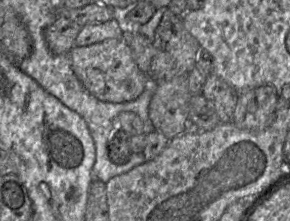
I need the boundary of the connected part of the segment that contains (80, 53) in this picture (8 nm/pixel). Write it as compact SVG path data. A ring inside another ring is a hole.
M109 38L86 46L73 46L69 51L72 68L84 87L96 98L113 103L136 99L145 89L147 73L142 72L123 38Z

